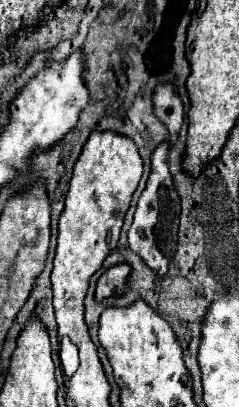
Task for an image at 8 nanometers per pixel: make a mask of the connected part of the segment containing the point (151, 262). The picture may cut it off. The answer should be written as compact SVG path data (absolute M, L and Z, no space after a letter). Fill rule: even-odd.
M161 144L155 148L151 156L151 174L147 186L137 202L133 224L129 228L129 246L131 250L143 258L143 262L157 272L157 276L167 274L169 256L167 252L175 252L177 244L177 226L179 226L179 196L173 186L173 178L167 166L167 152L169 146Z

